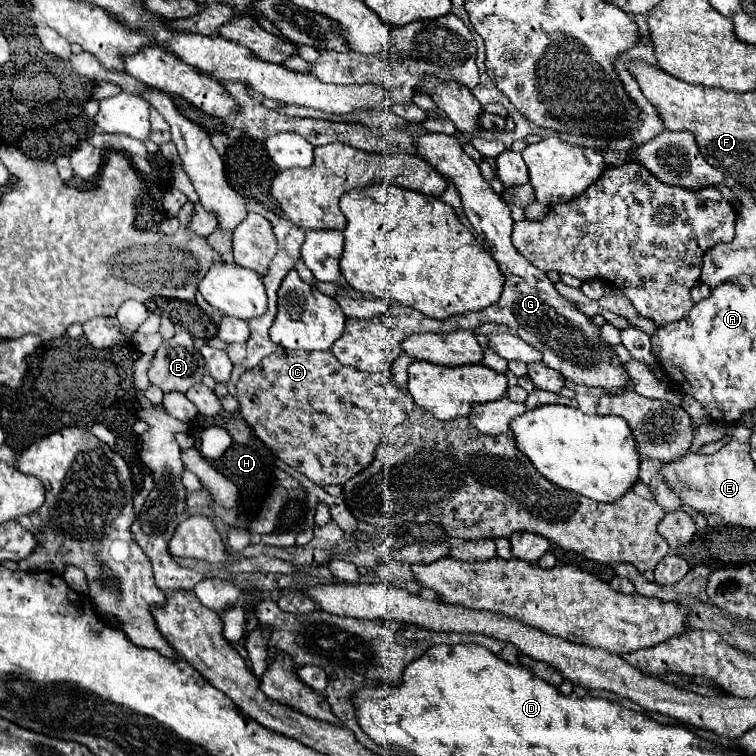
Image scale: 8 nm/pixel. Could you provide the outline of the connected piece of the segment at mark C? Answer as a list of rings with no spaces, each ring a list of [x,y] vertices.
[[[284,351],[282,355],[268,355],[240,377],[236,397],[242,417],[254,429],[256,437],[276,457],[320,487],[344,485],[352,475],[364,471],[364,467],[376,459],[376,447],[380,447],[382,437],[394,425],[402,423],[408,417],[408,411],[414,409],[412,397],[398,389],[388,373],[362,373],[344,367],[330,355],[330,351]]]

